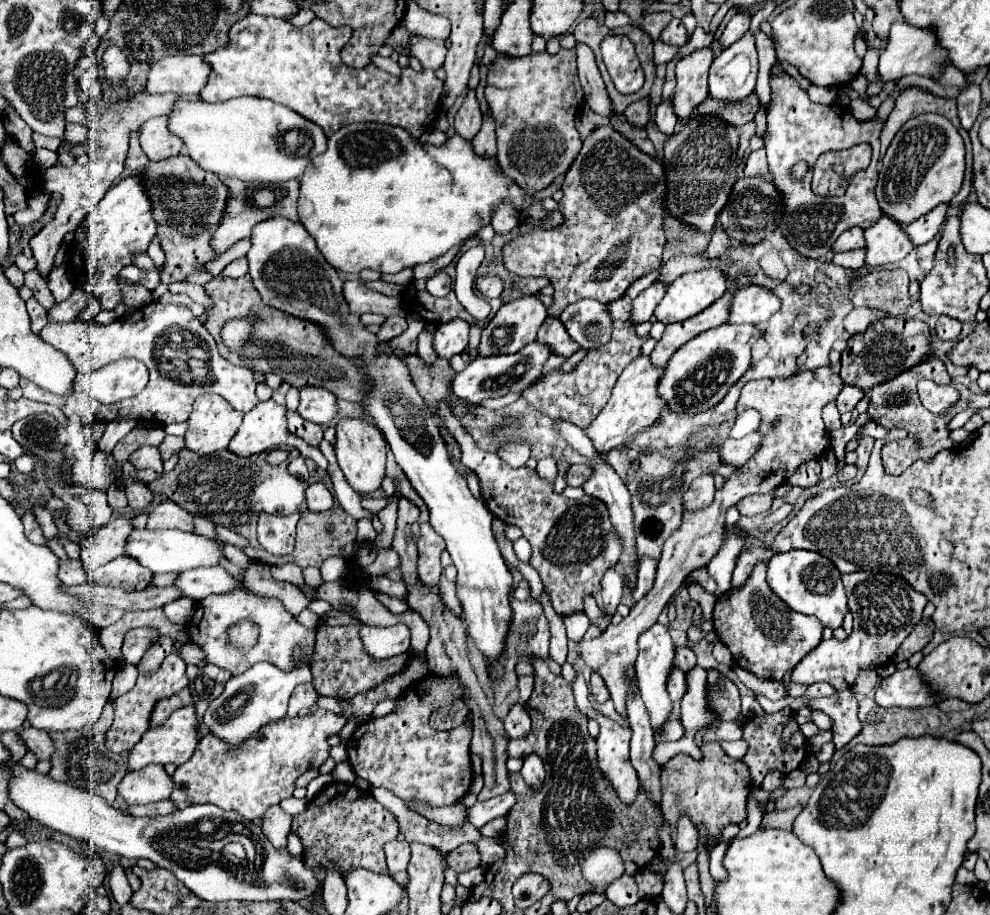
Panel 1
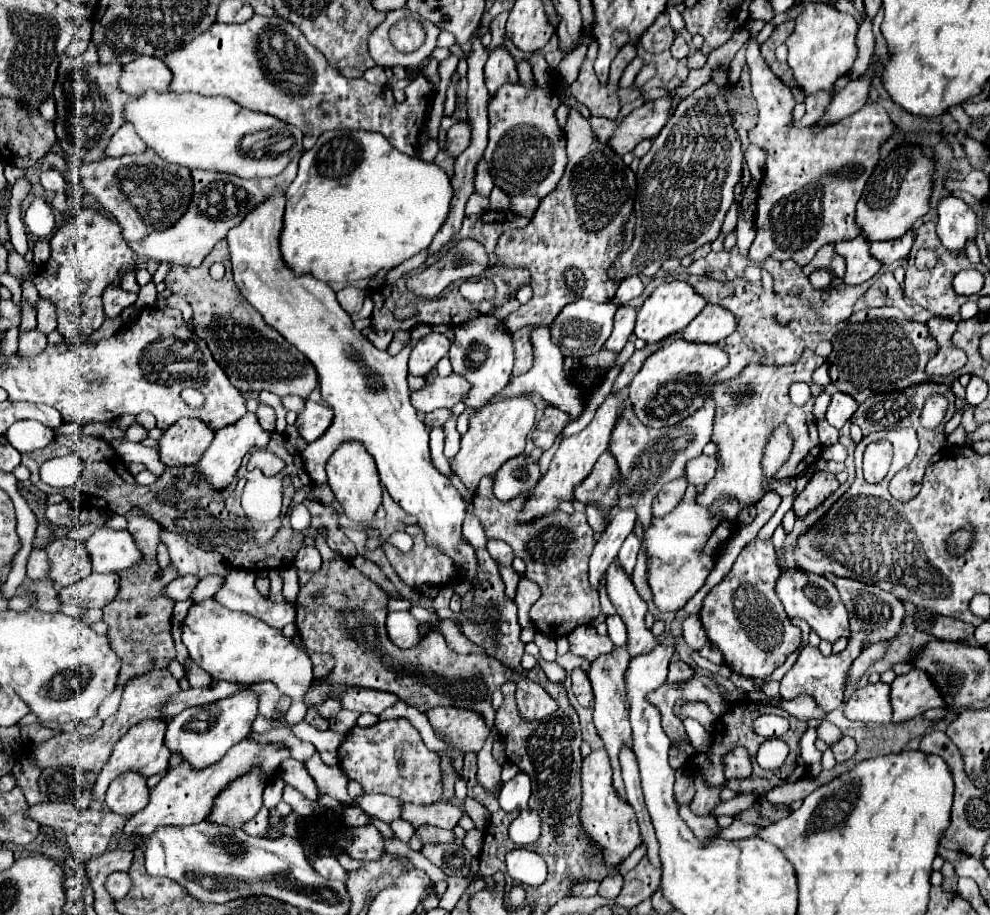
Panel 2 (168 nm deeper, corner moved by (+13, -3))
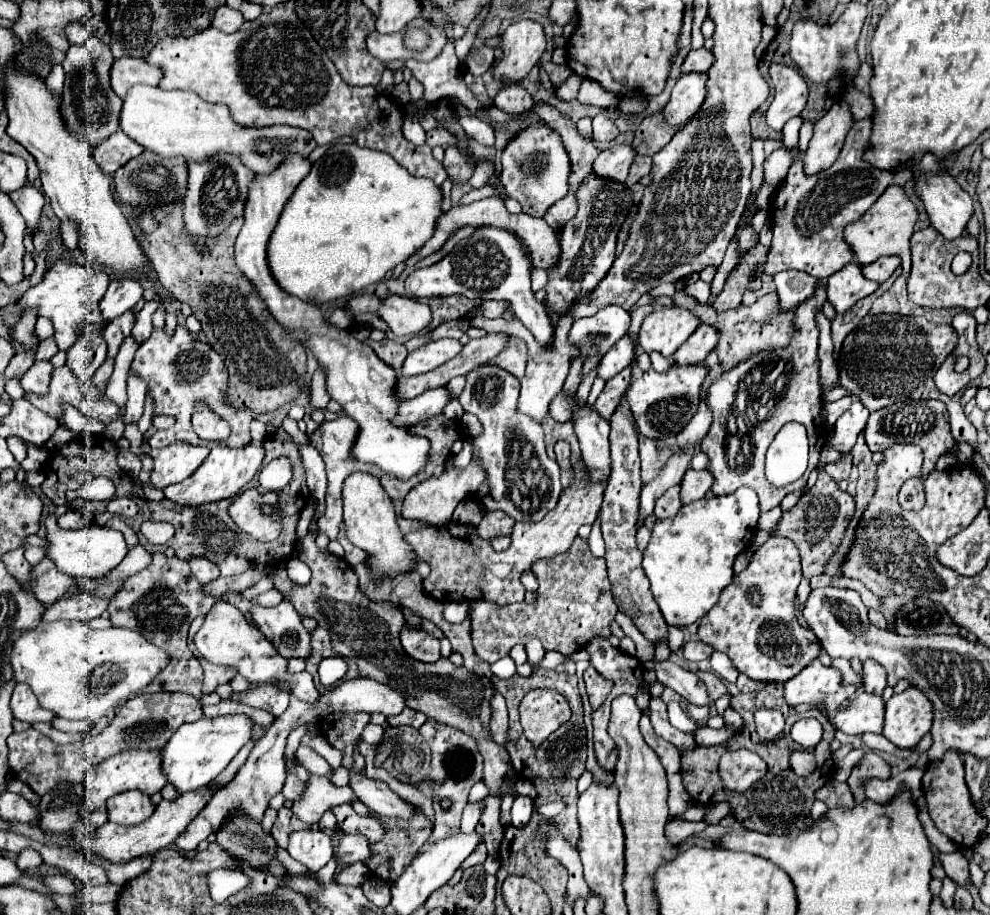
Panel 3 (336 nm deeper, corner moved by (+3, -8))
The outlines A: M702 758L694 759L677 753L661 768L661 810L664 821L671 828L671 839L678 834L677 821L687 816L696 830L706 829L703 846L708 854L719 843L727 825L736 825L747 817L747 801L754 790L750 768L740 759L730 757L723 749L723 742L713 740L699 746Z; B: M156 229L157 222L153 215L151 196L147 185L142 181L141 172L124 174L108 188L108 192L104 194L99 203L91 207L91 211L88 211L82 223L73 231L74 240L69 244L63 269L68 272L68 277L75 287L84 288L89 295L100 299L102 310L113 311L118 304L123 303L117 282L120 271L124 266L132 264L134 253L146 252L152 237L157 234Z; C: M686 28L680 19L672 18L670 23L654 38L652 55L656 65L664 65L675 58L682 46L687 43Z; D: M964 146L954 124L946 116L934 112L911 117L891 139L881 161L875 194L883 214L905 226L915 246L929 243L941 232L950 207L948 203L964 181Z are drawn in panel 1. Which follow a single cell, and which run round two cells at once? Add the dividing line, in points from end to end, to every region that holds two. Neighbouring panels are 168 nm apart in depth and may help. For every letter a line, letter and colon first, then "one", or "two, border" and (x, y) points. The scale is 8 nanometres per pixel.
A: one
B: one
C: two, border (658, 38), (665, 43), (681, 46)
D: two, border (947, 203), (940, 202), (905, 226)

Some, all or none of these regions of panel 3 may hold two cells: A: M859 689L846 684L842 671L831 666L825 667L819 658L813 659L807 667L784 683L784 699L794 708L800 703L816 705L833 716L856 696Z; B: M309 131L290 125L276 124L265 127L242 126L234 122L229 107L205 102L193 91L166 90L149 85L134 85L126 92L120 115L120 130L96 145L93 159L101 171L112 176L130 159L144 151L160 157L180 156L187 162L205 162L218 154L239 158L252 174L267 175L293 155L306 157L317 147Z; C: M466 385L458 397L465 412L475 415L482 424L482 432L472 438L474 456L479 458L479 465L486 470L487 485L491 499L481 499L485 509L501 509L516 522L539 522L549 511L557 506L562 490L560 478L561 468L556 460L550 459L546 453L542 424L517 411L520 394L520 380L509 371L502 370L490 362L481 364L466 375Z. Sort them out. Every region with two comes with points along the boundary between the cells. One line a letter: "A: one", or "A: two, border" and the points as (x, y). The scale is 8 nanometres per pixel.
A: one
B: two, border (120, 130), (123, 130), (146, 149)
C: one

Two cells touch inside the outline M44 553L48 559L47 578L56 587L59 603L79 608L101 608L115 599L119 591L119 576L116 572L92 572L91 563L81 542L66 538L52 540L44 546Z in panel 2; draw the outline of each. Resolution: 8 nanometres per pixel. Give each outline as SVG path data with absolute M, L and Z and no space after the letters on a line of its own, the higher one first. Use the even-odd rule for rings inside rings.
M66 538L52 540L44 546L48 559L47 578L54 587L75 584L92 574L91 563L81 542Z
M92 572L87 578L67 587L58 587L56 591L59 603L63 605L103 609L119 591L119 576L116 572Z

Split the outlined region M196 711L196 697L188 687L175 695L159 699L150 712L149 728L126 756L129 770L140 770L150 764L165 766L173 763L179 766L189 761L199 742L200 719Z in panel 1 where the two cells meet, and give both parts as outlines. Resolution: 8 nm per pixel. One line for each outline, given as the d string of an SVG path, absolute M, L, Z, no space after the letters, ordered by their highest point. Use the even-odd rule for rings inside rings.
M188 687L175 695L159 699L150 712L149 728L164 724L174 711L190 704L196 704L196 697L191 694Z
M196 704L186 705L186 707L174 711L164 724L148 728L126 756L129 770L140 770L150 764L165 766L173 763L179 766L189 761L199 742L200 719L198 719L196 711Z

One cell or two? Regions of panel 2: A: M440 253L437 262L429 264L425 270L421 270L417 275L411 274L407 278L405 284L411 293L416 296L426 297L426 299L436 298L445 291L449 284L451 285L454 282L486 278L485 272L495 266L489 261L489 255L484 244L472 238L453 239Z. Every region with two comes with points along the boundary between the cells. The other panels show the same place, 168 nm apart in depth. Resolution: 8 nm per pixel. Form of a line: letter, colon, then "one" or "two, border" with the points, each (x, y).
A: one

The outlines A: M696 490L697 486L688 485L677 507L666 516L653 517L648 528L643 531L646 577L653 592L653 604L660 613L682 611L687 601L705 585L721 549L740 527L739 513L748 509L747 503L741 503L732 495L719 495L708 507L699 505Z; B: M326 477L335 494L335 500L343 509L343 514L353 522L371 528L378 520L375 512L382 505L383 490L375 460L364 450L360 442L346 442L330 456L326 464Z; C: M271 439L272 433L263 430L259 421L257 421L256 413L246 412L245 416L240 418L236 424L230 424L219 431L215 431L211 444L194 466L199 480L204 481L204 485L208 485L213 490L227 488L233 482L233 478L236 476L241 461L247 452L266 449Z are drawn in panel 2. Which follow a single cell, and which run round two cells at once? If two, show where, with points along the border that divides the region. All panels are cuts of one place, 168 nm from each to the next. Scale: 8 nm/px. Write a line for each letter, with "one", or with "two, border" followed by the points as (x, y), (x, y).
A: one
B: one
C: one

